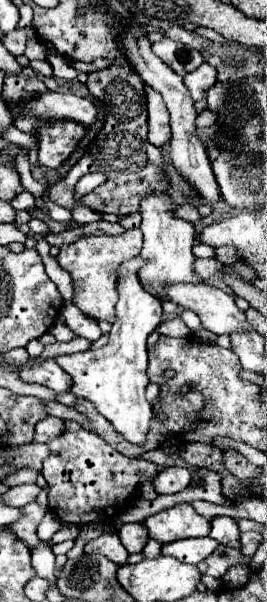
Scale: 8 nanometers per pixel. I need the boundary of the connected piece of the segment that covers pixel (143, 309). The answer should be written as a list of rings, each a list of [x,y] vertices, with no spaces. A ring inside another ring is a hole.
[[[131,257],[123,261],[117,269],[117,293],[119,301],[115,307],[115,321],[109,331],[109,341],[99,349],[89,349],[85,353],[73,353],[67,357],[57,357],[59,367],[71,375],[71,391],[91,401],[97,411],[115,427],[115,431],[125,437],[129,443],[143,447],[147,443],[147,433],[153,419],[153,407],[145,399],[145,387],[149,383],[147,375],[147,337],[161,323],[161,301],[147,293],[137,273],[145,265],[143,257]]]

